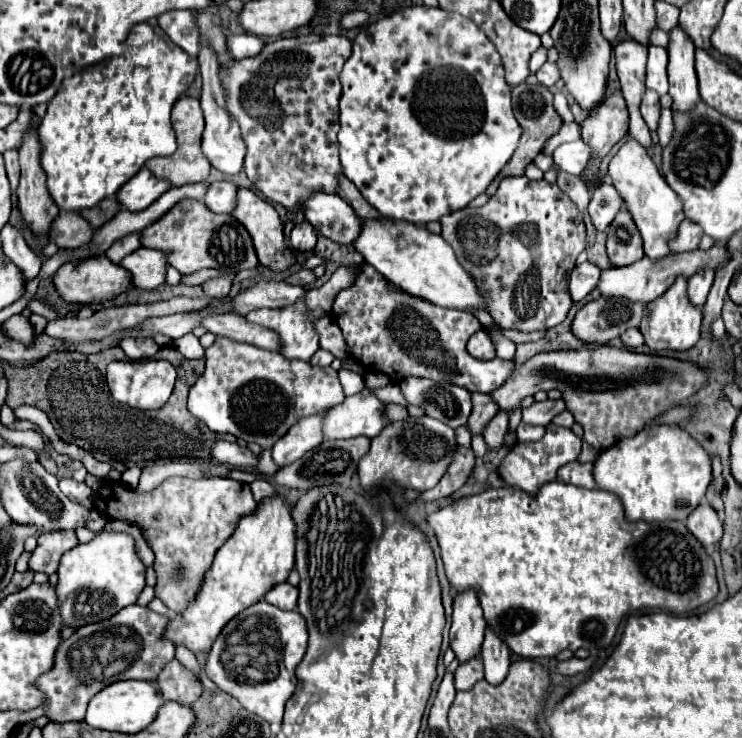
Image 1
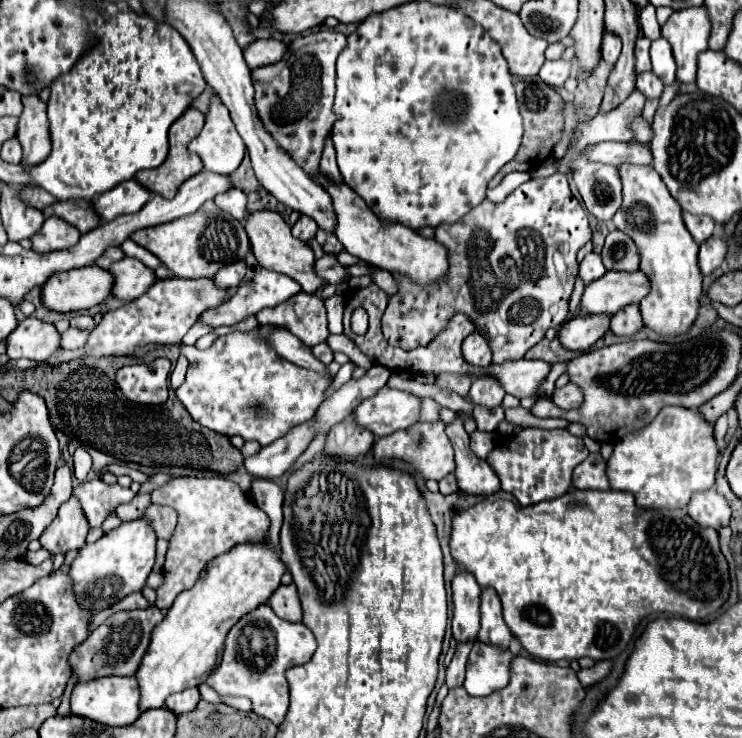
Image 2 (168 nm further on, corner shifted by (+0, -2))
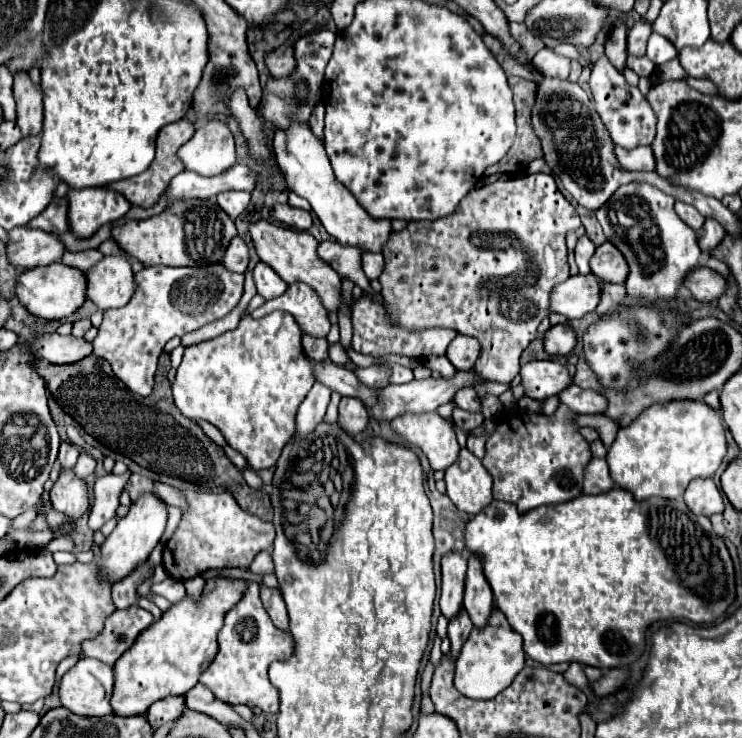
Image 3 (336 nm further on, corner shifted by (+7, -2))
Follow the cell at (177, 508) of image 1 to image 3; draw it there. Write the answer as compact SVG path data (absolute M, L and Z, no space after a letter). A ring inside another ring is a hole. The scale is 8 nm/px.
M183 491L183 493L189 501L189 511L183 513L177 531L163 549L163 565L173 579L185 581L215 567L247 569L259 551L271 549L275 539L273 523L265 523L259 517L245 513L229 491L221 493Z

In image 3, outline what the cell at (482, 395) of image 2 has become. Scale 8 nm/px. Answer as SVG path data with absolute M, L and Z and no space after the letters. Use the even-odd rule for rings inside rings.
M535 173L473 189L457 207L455 215L433 223L409 223L403 231L393 231L383 247L385 269L379 277L387 311L393 323L405 329L449 327L461 335L479 339L481 355L475 371L489 381L511 383L519 373L521 351L535 339L537 325L551 313L549 293L569 277L565 235L581 225L575 207L557 189L547 173Z

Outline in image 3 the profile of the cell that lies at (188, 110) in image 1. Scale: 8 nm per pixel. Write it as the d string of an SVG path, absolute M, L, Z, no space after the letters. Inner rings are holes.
M181 119L181 121L175 121L175 123L169 123L165 127L161 127L161 131L157 133L157 155L151 163L151 167L147 171L143 171L141 175L133 177L133 179L123 179L121 183L111 183L109 187L105 189L113 189L121 195L127 197L127 201L131 205L139 205L139 207L153 207L157 201L159 201L159 195L165 191L165 187L171 183L171 179L181 173L185 167L181 165L181 161L177 159L177 149L187 143L195 133L195 127L189 119Z

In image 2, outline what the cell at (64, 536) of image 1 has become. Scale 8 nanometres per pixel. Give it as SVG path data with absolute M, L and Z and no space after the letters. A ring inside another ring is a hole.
M70 497L64 505L60 505L56 519L40 535L40 543L50 555L66 555L84 547L88 529L90 525L80 509L80 503L76 497Z

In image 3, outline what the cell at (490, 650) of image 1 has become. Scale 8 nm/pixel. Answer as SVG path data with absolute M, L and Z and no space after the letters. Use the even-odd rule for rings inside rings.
M469 553L467 561L469 561L469 569L467 569L467 579L465 579L463 607L467 609L473 625L483 627L493 609L493 593L491 593L489 583L485 583L485 575L481 571L481 559Z

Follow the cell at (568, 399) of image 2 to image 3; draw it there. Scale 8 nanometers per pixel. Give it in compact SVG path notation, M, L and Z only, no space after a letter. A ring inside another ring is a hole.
M569 385L561 395L561 403L577 411L579 415L601 415L605 413L607 399L599 391L593 389L581 389L577 385Z

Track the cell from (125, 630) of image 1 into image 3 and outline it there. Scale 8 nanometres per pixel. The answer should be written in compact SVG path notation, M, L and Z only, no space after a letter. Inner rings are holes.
M131 605L123 611L113 611L107 617L101 635L83 643L83 653L85 657L95 657L107 665L113 665L151 623L153 615L139 605Z

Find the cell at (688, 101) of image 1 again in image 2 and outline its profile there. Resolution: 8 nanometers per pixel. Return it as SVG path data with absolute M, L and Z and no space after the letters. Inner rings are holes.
M704 7L674 11L662 25L662 37L670 43L676 59L676 79L684 85L696 81L696 57L706 51L710 19Z

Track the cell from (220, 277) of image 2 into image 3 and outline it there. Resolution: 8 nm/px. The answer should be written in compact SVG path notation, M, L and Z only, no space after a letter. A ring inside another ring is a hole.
M237 235L237 237L233 237L233 243L231 243L231 245L227 247L227 251L225 251L223 265L225 265L229 271L245 273L247 263L249 263L249 247L247 247L247 243Z

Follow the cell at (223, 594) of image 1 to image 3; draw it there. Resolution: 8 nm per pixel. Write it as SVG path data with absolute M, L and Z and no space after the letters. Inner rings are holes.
M241 579L207 581L199 603L185 597L183 601L171 605L171 609L163 613L161 621L155 621L151 627L147 627L137 637L133 647L129 647L129 651L125 651L125 655L113 665L113 713L119 717L143 715L151 703L169 695L185 695L191 687L195 687L201 671L217 655L215 637L223 627L223 617L229 607L241 599L243 591L245 583Z

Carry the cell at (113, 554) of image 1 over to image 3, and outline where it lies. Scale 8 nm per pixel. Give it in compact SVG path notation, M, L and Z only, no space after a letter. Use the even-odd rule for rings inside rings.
M143 493L137 501L133 501L129 513L117 523L115 531L101 545L101 553L97 557L101 577L109 583L115 583L129 575L137 567L137 563L147 559L149 553L155 549L165 531L165 523L167 523L167 505L155 493Z

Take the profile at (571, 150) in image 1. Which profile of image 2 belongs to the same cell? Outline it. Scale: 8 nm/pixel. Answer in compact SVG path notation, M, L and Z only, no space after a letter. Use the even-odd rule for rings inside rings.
M596 143L588 147L588 159L594 163L610 163L610 165L622 165L622 163L636 163L636 165L650 165L652 153L650 149L638 145L638 143Z

